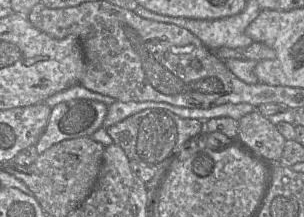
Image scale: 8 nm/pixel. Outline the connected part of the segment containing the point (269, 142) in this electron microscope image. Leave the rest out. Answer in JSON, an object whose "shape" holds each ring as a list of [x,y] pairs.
{"shape":[[[255,110],[238,121],[238,136],[257,153],[280,162],[286,140],[276,126],[258,111]]]}

